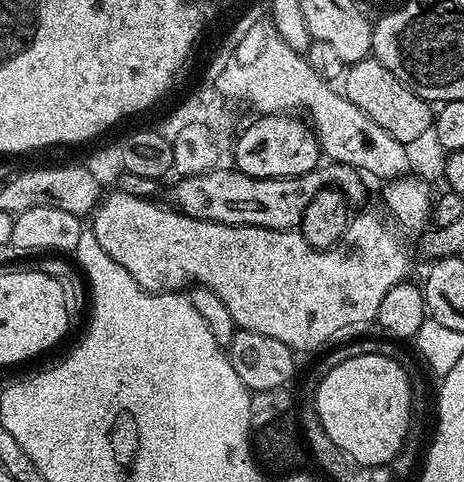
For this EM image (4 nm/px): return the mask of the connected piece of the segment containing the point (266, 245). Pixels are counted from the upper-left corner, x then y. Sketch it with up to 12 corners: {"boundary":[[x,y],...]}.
{"boundary":[[117,189],[92,212],[146,291],[216,293],[316,350],[373,324],[410,255],[370,211],[335,247]]}

